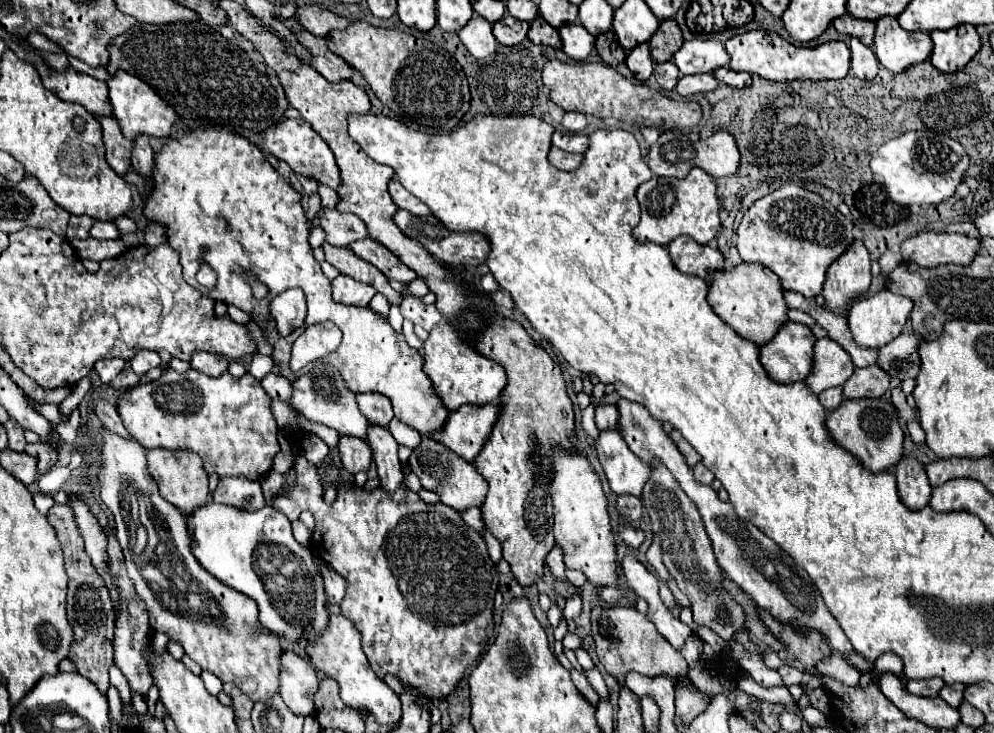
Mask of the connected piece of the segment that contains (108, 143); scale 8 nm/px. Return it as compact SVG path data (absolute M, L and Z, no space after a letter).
M98 115L96 119L100 121L100 127L102 127L102 141L104 141L104 147L106 147L108 165L116 173L124 173L124 169L130 167L132 141L126 139L122 135L122 131L118 131L118 123L114 123L114 119L104 117L104 115Z

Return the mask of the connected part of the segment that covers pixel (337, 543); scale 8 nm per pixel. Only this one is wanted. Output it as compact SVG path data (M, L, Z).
M296 457L294 461L294 471L296 471L296 483L284 491L282 495L278 495L274 501L272 501L272 507L282 511L288 519L293 522L297 520L304 511L304 509L310 509L312 515L314 515L314 521L316 521L316 527L312 531L312 541L310 541L310 547L314 551L316 557L320 557L326 565L330 565L340 577L346 579L346 595L340 603L340 609L342 609L342 615L352 619L356 629L362 633L362 647L364 647L364 653L368 657L368 663L372 667L372 671L384 679L386 675L394 675L396 679L400 679L402 683L422 691L424 695L428 695L430 699L444 699L446 695L450 695L458 681L462 679L464 671L482 655L484 651L484 639L480 637L488 637L486 635L486 629L488 625L492 625L492 605L494 605L494 595L496 595L496 589L498 589L498 571L496 571L496 565L494 561L490 559L488 555L488 549L486 549L486 543L482 539L482 535L468 527L460 513L452 507L446 507L444 503L438 503L438 505L428 505L424 503L418 493L406 489L406 485L402 483L398 487L398 491L394 493L388 493L388 491L382 491L382 489L372 489L372 491L366 491L364 487L358 487L358 485L352 485L352 483L340 483L338 485L338 495L332 503L326 503L324 501L324 487L322 487L322 477L318 473L318 467L314 467L312 463L308 463L304 457Z

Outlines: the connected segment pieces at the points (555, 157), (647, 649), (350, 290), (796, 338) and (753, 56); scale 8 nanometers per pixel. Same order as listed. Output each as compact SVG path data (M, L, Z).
M552 147L550 149L550 163L554 165L554 167L558 167L558 169L564 169L564 171L574 171L580 163L582 163L582 155L574 155L574 153L566 153L566 151L562 151L562 149L558 149L558 147Z
M596 605L592 607L592 637L596 643L596 653L600 663L610 675L626 675L626 671L638 671L642 675L672 675L674 681L688 673L688 663L682 653L656 631L654 623L636 609L626 609L622 605Z
M338 275L332 281L332 299L336 303L344 303L344 305L354 305L354 307L368 307L370 299L376 295L374 287L358 283L350 277Z
M788 321L778 329L772 341L760 347L760 363L768 377L778 383L804 381L810 373L814 343L816 339L810 327Z
M748 31L726 41L726 51L730 55L730 69L756 73L768 81L824 81L842 79L850 71L850 49L842 41L830 41L818 47L796 47L784 41L780 35L770 31Z

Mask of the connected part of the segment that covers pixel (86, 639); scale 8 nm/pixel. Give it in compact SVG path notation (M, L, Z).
M54 503L48 511L48 521L56 529L58 541L64 551L64 563L68 573L68 621L74 627L74 647L70 651L70 661L76 663L78 673L90 679L102 693L108 691L108 667L114 663L112 659L112 641L114 641L114 611L110 603L110 595L106 593L106 585L102 577L94 571L90 557L84 551L82 535L78 535L78 527L74 525L74 515L68 505Z

